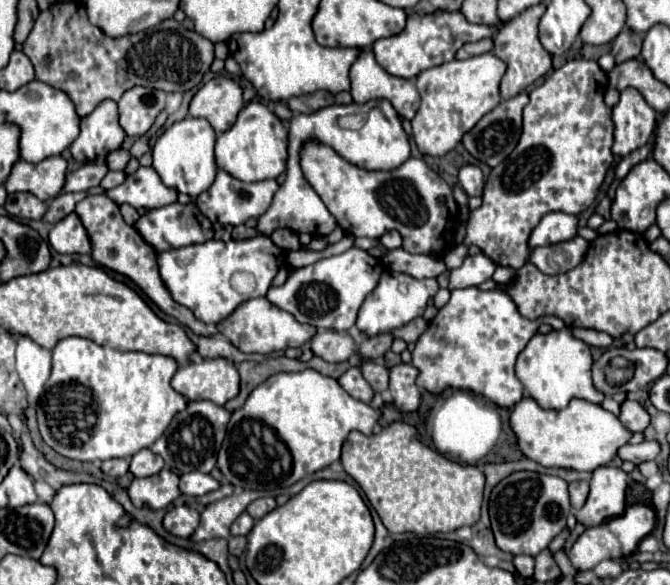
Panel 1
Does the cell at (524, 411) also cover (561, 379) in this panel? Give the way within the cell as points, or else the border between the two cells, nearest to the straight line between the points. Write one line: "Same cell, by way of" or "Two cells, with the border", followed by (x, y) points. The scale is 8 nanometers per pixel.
Two cells, with the border (525, 394), (529, 398), (534, 399), (542, 409), (553, 409), (556, 411), (567, 407), (568, 403), (571, 403), (572, 399), (575, 398), (593, 403)

